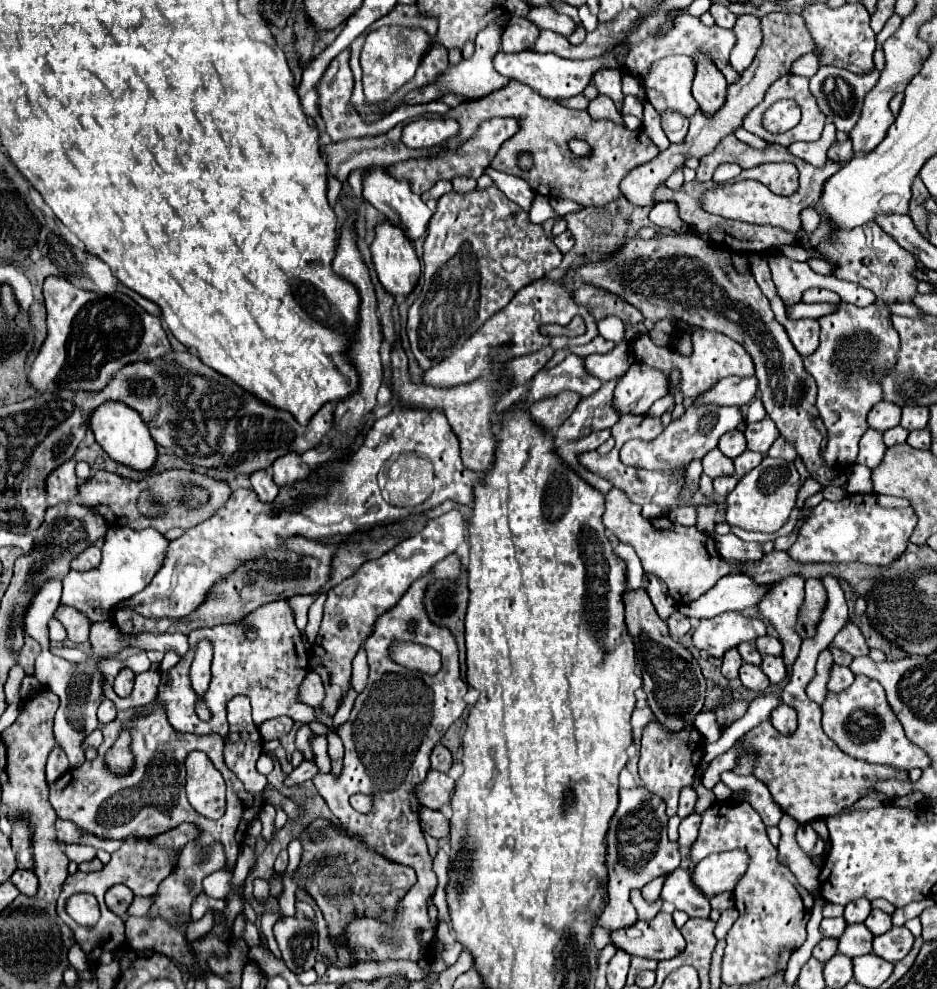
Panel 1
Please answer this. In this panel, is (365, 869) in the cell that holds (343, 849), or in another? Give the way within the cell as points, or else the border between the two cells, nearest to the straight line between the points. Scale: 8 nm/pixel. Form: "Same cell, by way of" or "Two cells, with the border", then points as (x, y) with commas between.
Same cell, by way of (364, 859)

